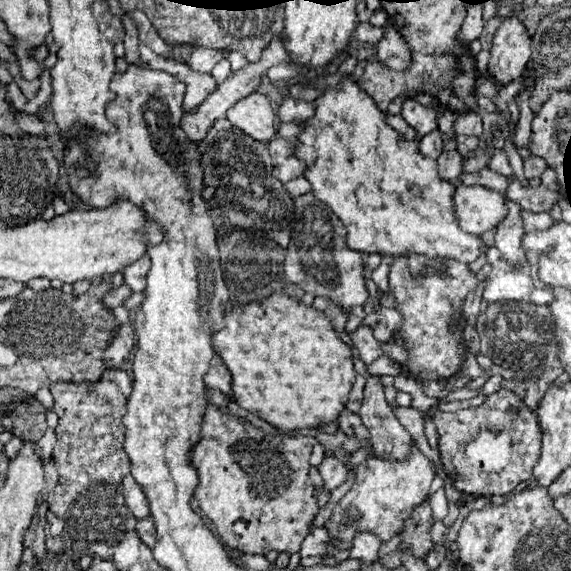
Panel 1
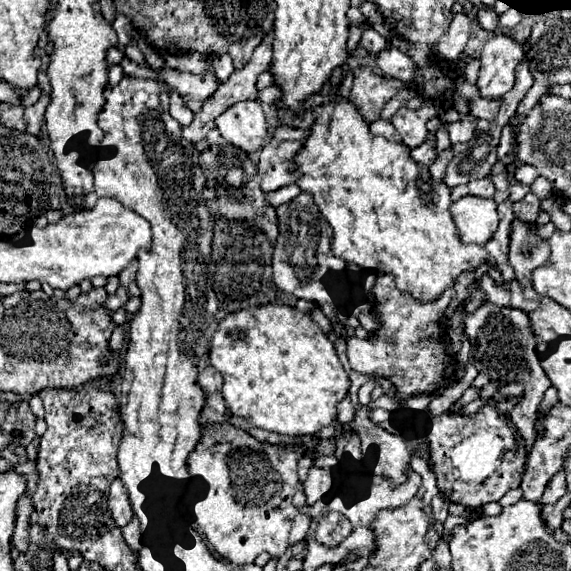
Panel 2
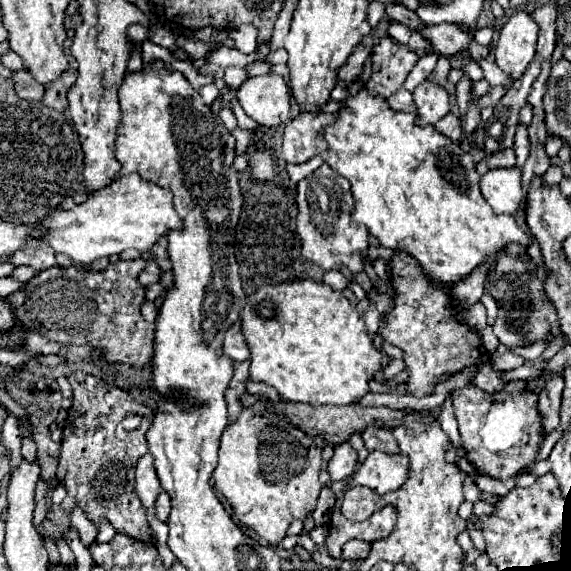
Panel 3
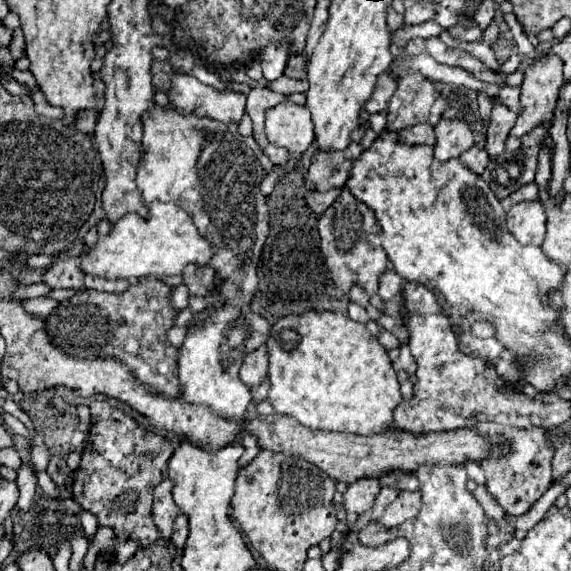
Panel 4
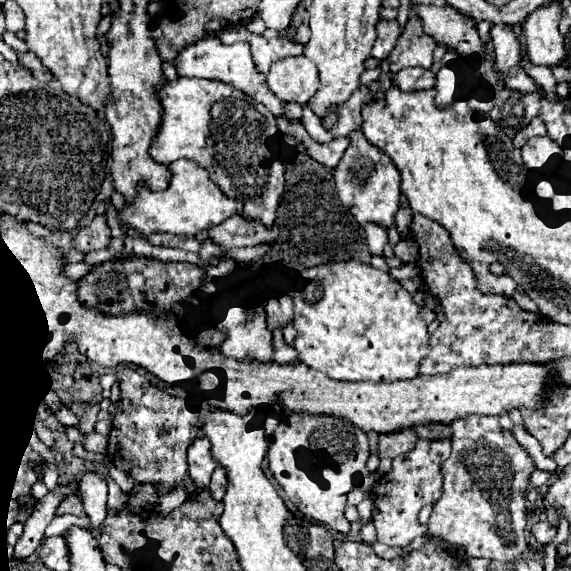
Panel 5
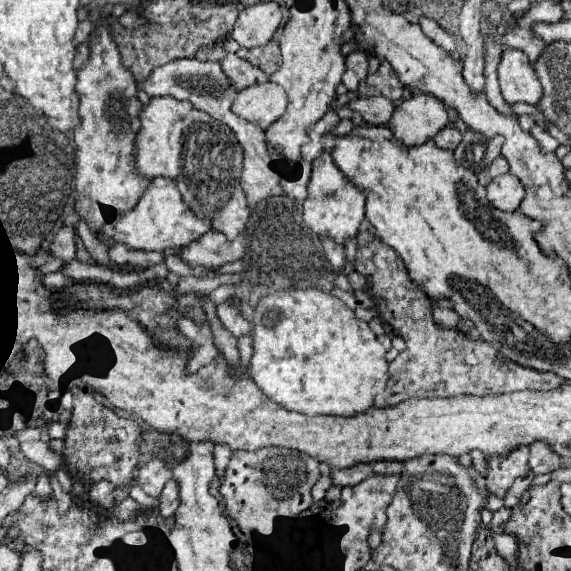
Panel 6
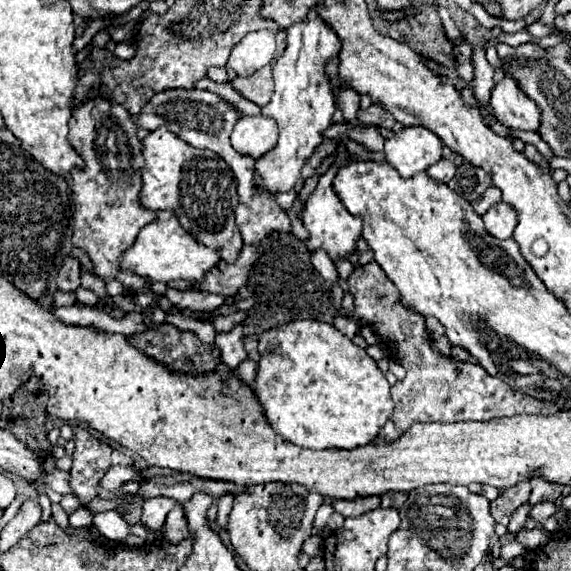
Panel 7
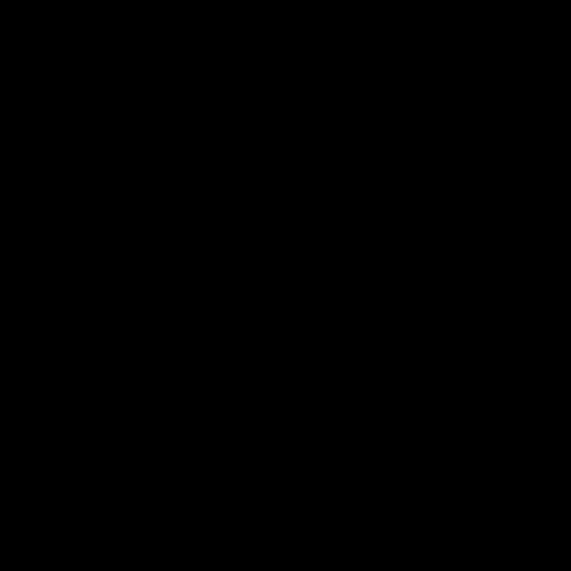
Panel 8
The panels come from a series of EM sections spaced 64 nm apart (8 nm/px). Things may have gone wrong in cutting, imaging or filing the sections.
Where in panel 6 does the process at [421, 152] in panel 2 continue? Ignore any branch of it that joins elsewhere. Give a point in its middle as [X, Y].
[449, 138]

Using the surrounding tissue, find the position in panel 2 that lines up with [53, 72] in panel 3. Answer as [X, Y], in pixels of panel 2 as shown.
[30, 97]

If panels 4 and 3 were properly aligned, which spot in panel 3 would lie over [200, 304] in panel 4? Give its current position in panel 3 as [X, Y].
[179, 279]

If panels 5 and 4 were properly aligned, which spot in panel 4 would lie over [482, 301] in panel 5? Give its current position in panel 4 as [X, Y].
[459, 364]

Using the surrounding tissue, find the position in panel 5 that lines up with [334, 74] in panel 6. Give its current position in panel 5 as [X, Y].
[364, 48]

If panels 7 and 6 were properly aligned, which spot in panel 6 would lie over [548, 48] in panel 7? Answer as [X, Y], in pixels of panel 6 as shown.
[555, 25]

